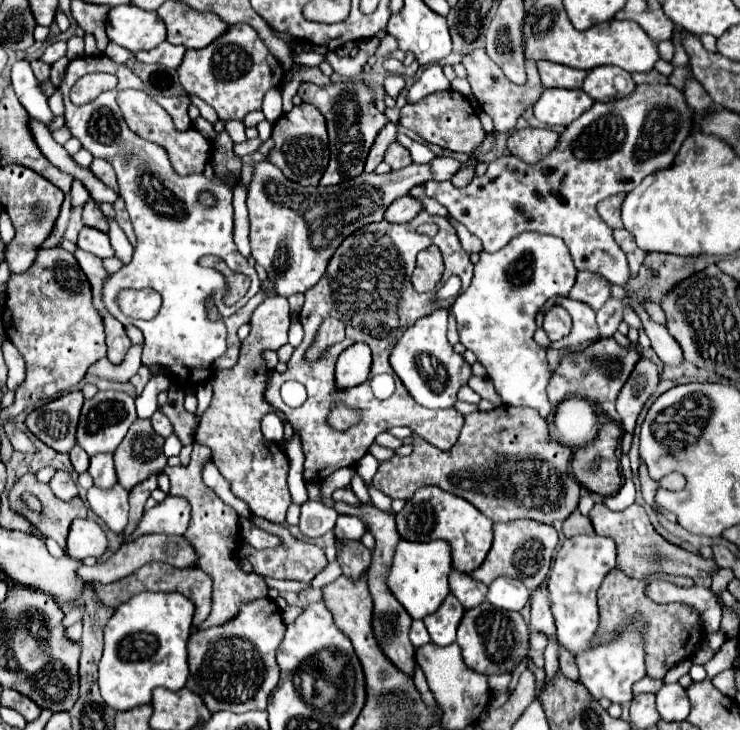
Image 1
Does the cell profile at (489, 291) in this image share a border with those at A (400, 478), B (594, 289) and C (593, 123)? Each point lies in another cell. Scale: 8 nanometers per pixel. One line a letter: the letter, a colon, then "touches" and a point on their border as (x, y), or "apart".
A: touches (526, 406)
B: touches (574, 283)
C: touches (539, 233)

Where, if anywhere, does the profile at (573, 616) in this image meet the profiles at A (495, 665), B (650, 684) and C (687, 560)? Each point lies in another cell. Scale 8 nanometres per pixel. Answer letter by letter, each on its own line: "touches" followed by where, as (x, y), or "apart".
A: apart
B: touches (635, 682)
C: touches (615, 545)

